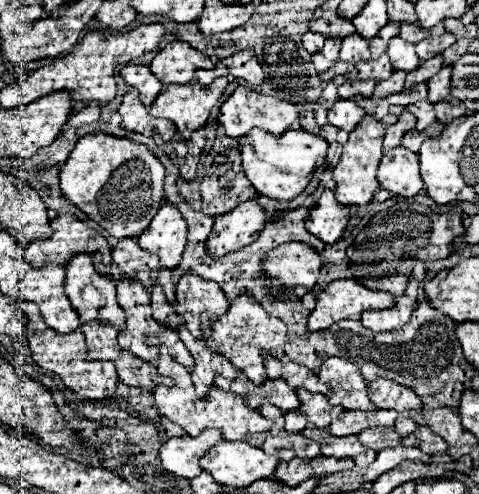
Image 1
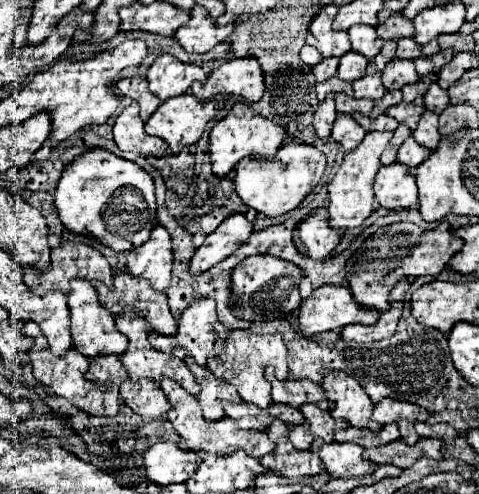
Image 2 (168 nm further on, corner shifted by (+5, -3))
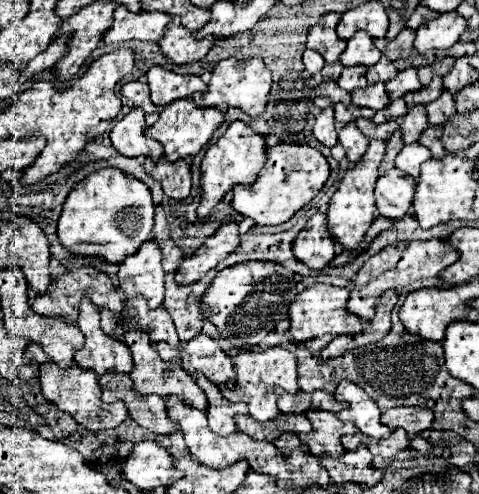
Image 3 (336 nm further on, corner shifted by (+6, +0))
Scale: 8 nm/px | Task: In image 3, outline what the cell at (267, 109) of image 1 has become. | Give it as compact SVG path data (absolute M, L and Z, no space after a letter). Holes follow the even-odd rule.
M234 120L228 126L226 134L208 148L202 160L202 202L198 206L198 218L208 216L210 210L224 198L224 194L232 190L234 184L252 184L266 160L266 136L254 132L246 122Z

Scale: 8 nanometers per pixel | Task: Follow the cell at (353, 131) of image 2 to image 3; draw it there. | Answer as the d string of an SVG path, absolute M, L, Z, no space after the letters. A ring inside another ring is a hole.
M348 122L348 124L344 124L344 128L338 132L338 142L344 146L346 158L348 158L350 162L356 162L356 160L360 160L360 156L366 152L370 140L356 128L354 122Z

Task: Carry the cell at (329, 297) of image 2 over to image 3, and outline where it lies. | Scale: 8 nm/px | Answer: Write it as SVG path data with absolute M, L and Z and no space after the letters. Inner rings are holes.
M312 284L304 292L300 292L288 310L290 334L294 336L294 340L304 342L304 340L324 336L324 334L340 336L340 334L362 332L364 330L362 318L356 318L354 314L350 314L346 310L348 296L350 296L350 292L346 288L338 288L338 286L330 286L330 284Z

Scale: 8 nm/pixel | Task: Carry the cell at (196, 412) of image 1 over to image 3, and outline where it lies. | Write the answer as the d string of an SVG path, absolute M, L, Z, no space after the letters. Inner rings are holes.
M168 396L166 398L166 410L168 410L168 416L172 420L178 422L182 434L184 434L184 440L186 440L186 446L190 450L190 454L206 464L206 466L212 466L212 468L224 468L228 464L234 464L236 460L248 460L250 468L254 472L262 472L262 474L268 474L272 478L290 478L288 470L286 470L286 462L284 462L284 456L282 452L272 444L272 442L260 442L260 440L252 440L248 434L236 430L232 432L230 436L218 436L214 434L210 428L208 428L208 422L206 422L206 414L198 408L192 408L192 406L186 406L182 404L176 396Z

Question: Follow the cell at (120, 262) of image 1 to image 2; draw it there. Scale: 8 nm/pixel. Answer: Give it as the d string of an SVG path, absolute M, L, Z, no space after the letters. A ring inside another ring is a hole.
M121 271L113 279L113 289L107 289L103 283L93 283L99 293L99 303L109 309L111 315L121 315L125 309L137 309L143 313L151 329L159 335L175 335L177 321L173 319L165 293L151 291L147 281L131 277L127 271Z

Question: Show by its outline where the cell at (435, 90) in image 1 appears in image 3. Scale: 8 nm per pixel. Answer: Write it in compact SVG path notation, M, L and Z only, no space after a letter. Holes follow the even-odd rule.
M444 88L442 90L442 94L434 100L434 102L430 102L428 106L428 122L430 124L444 124L444 120L448 120L448 116L452 116L454 112L456 112L456 108L454 108L454 98L452 98L452 94Z

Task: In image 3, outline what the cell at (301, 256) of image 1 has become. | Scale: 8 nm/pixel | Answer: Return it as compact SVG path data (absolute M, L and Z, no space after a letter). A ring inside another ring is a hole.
M240 262L228 266L216 274L210 288L202 296L204 316L208 316L222 336L240 334L252 336L252 346L276 328L276 324L288 316L288 308L296 298L294 274L276 262Z

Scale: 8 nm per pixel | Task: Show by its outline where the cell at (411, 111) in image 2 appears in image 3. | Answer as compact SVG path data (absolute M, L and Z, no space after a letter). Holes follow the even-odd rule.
M416 104L412 108L408 108L408 112L404 116L396 118L400 130L402 130L402 138L406 144L412 144L420 138L420 134L424 132L424 128L428 126L428 118L426 118L426 106L424 104Z

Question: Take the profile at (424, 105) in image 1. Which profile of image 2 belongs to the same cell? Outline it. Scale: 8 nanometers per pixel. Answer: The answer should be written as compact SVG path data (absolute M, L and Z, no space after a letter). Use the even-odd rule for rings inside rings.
M425 111L425 113L421 115L421 121L419 121L417 131L413 133L413 137L415 137L423 147L435 151L435 149L437 149L437 143L441 141L441 135L439 135L439 131L437 131L437 115Z

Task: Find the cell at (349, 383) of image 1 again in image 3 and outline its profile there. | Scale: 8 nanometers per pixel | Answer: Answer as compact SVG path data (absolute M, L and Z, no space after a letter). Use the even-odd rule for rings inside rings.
M342 380L334 390L334 398L348 402L348 408L340 410L338 416L344 422L354 422L362 434L378 440L392 434L392 430L380 422L380 408L376 402L354 382Z

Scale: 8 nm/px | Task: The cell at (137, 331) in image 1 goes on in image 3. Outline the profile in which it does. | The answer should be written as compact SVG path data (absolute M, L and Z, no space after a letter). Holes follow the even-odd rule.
M130 330L130 332L126 332L124 334L124 342L132 350L134 368L130 372L130 378L132 378L134 388L136 388L138 394L158 394L162 398L174 394L188 406L194 406L194 408L200 408L200 410L206 408L206 404L208 404L206 402L206 394L198 388L196 380L184 368L180 368L178 362L164 362L164 360L160 360L158 352L154 350L154 344L148 340L148 334L144 330Z

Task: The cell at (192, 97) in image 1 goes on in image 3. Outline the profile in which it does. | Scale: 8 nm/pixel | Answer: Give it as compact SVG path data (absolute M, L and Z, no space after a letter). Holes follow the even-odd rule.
M184 98L164 106L164 110L160 112L160 118L156 120L156 124L152 124L146 130L146 134L164 146L166 158L170 162L176 162L186 156L196 156L222 122L224 122L224 114L218 108L196 108L192 98Z

